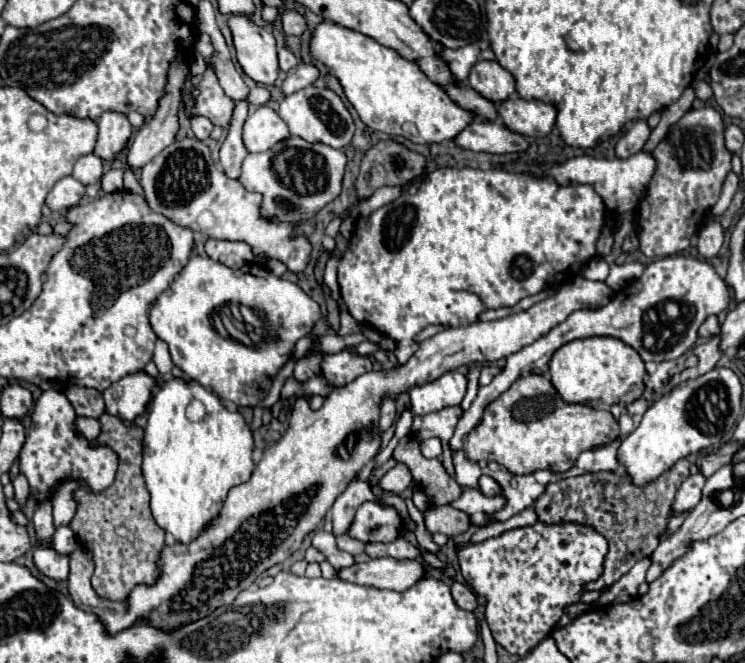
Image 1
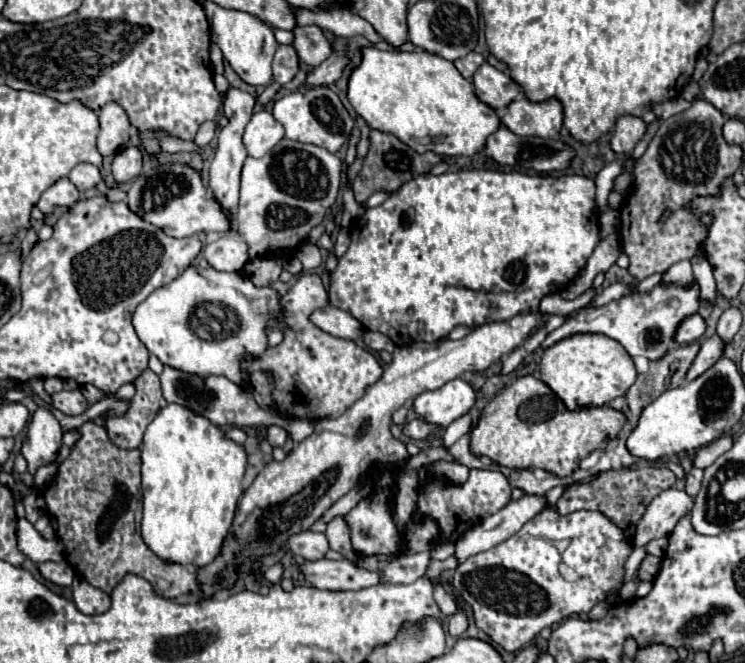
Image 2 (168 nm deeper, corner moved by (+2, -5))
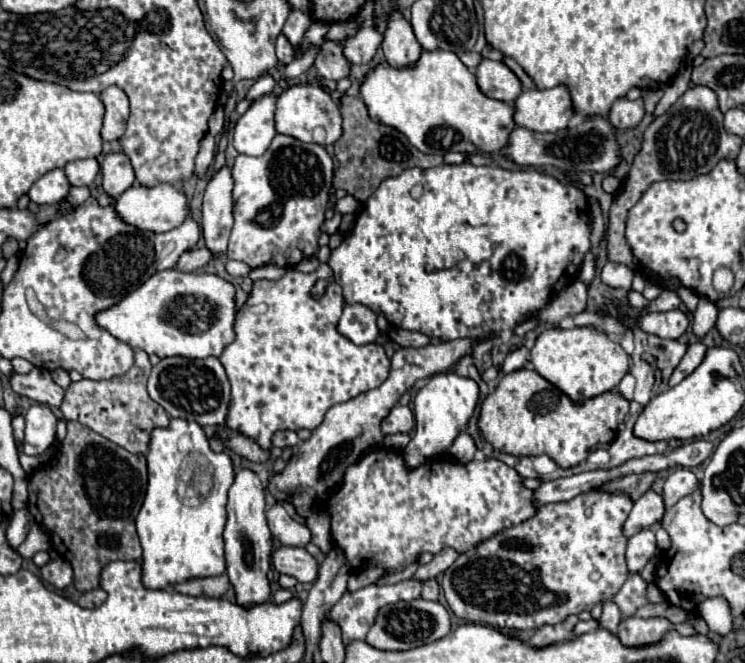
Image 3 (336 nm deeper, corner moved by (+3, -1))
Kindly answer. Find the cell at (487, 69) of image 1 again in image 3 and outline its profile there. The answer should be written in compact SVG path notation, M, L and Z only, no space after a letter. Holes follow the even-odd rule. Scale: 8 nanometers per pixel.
M483 58L477 66L477 84L481 92L489 98L513 104L513 100L521 94L521 82L519 78L503 64Z

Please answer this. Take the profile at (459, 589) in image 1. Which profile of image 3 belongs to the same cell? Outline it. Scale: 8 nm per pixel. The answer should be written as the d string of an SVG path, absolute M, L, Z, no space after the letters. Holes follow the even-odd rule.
M431 578L431 580L427 580L427 582L423 584L421 596L423 596L425 600L433 600L433 602L439 600L439 584L437 584L435 578Z

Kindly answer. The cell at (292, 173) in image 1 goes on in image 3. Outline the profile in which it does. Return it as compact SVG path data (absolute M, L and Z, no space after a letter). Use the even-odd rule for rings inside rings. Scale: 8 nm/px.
M277 134L263 156L255 158L255 156L239 154L235 158L235 164L233 164L233 178L235 178L235 188L233 188L233 204L235 204L233 216L235 216L235 226L233 226L233 232L231 232L231 238L229 238L229 248L227 248L227 256L231 260L243 260L251 268L259 268L259 266L267 266L267 264L273 264L273 266L295 266L303 258L309 258L309 256L317 254L317 250L319 250L317 240L319 240L319 234L321 234L319 228L321 228L321 224L325 220L325 208L327 208L327 202L329 202L329 190L333 186L333 158L327 154L327 150L323 146L305 144L305 142L297 140L297 138Z

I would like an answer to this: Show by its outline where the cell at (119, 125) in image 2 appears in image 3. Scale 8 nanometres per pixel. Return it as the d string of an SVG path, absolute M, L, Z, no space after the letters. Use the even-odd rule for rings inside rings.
M109 86L101 92L101 100L105 104L105 120L103 120L103 130L101 138L105 142L119 140L125 132L125 124L129 118L129 100L125 92L117 86Z

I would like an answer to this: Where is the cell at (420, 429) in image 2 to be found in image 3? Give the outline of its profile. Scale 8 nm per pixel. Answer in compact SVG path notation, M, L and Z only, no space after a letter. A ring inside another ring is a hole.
M395 406L391 414L383 420L381 430L383 434L411 434L413 426L415 426L415 418L409 406Z

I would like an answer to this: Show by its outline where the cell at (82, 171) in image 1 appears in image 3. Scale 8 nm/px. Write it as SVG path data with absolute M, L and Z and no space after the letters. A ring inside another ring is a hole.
M95 158L75 160L65 166L65 174L71 182L71 186L89 186L99 172L99 162Z

